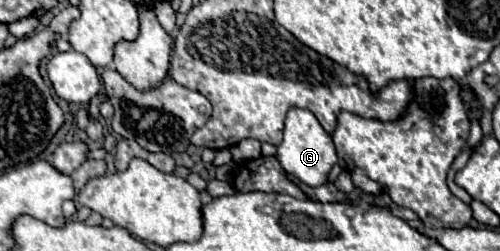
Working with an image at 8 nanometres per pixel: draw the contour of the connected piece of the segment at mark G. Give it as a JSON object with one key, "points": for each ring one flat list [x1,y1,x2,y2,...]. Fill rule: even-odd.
{"points":[[292,107,286,115,286,127,284,127,284,139,278,145,276,159,282,163,284,171,300,179,308,187,324,185,328,179,328,173,332,165,336,163,336,149,332,143,330,133,324,131,324,127,318,123,312,111]]}

